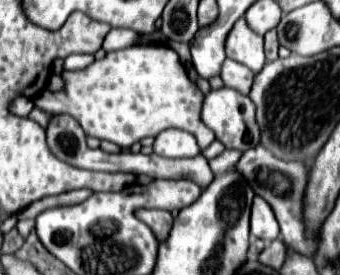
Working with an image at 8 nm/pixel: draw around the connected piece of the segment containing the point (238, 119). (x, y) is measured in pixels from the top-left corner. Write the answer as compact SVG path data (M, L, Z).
M219 88L219 90L209 90L203 100L201 108L201 120L207 128L213 130L215 138L225 144L225 148L235 148L235 150L249 150L259 144L259 126L255 120L255 104L251 104L251 98L241 94L235 88Z

